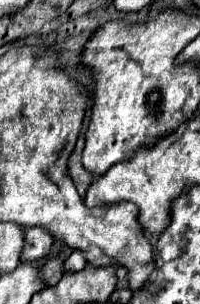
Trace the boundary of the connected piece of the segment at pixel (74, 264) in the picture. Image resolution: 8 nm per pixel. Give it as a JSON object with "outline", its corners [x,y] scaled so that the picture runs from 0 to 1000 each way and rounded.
{"outline":[[[365,826],[365,832],[345,839],[345,852],[325,859],[315,891],[325,891],[325,898],[375,898],[375,891],[405,891],[425,872],[435,872],[435,865],[425,865],[425,845],[415,845],[395,826]]]}

